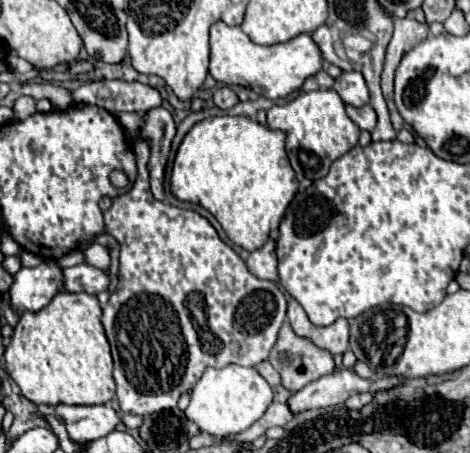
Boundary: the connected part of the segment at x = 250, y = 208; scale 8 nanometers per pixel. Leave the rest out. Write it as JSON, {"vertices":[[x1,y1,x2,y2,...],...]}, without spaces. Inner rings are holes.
{"vertices":[[227,114,201,120,185,134,175,154,171,172,171,192,177,200,197,202,203,208,207,208,223,226,227,238,233,244,253,252,261,248,269,238,269,232,279,226,285,208,289,206,289,202,297,192,297,178,289,164,283,144,285,144,285,134,281,130,271,130,267,126,261,126,259,122,247,116]]}

